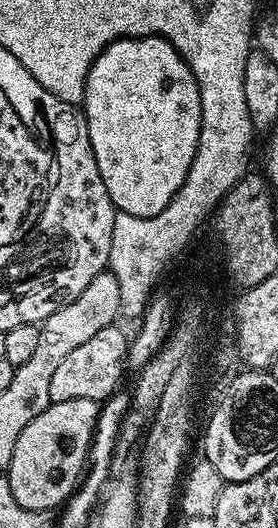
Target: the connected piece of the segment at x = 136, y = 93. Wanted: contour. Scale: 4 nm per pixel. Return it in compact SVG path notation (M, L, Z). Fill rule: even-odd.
M157 35L116 39L91 65L83 104L89 140L114 208L135 217L159 213L183 185L195 157L201 132L201 91L181 54Z

